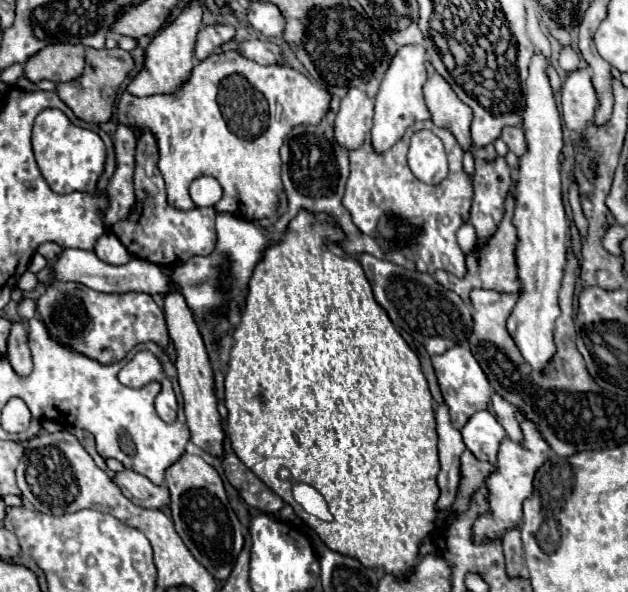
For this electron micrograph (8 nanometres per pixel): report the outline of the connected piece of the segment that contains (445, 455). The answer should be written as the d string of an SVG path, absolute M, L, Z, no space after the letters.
M444 403L436 407L436 423L438 423L438 453L440 453L440 473L438 473L440 497L436 501L436 509L444 511L456 499L460 479L460 455L464 451L464 441L460 437L460 431L452 427L448 407Z

